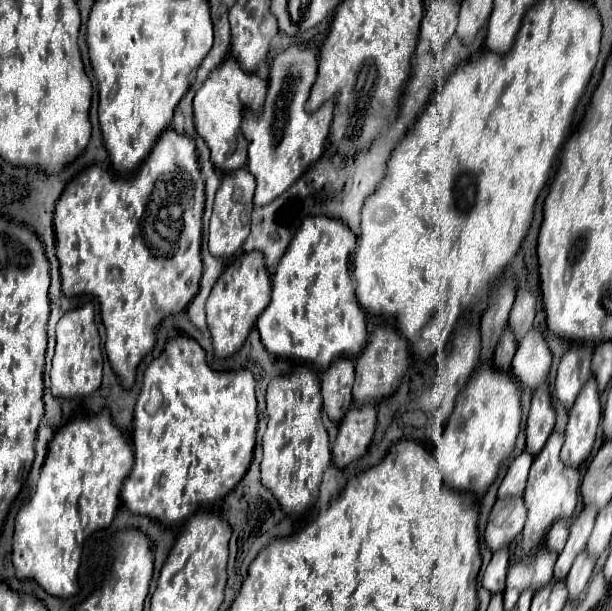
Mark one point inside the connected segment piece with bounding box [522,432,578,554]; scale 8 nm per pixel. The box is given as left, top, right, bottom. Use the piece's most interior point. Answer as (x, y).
(548, 495)

